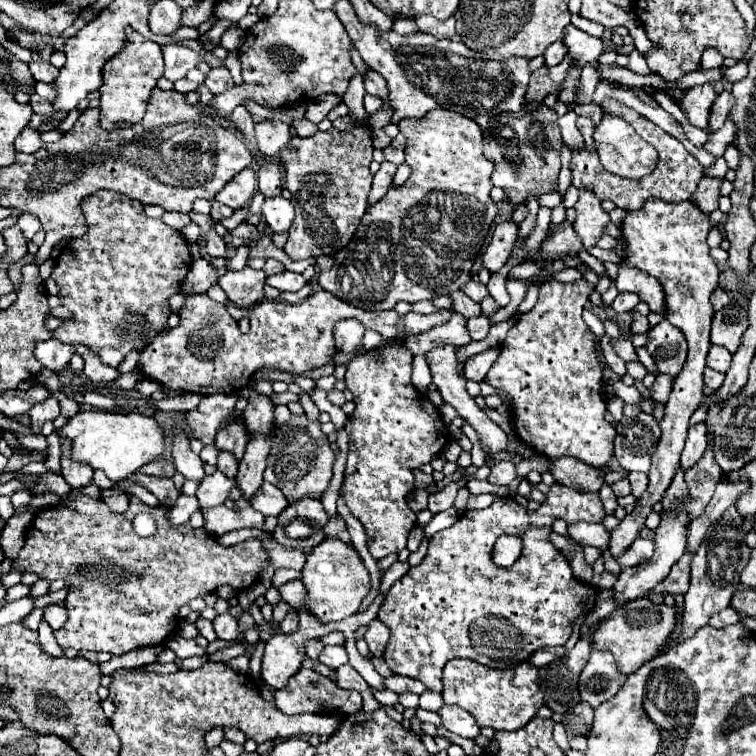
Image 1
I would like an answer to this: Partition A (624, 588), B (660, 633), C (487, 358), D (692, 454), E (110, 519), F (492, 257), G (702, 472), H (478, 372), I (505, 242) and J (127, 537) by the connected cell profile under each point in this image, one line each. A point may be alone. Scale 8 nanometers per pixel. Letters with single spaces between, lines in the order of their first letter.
A
B
C H
D
E J
F I
G

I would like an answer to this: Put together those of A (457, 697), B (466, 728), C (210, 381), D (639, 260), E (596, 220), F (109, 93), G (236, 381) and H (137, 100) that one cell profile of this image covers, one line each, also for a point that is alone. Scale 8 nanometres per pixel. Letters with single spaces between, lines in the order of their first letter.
A
B
C G
D
E
F H

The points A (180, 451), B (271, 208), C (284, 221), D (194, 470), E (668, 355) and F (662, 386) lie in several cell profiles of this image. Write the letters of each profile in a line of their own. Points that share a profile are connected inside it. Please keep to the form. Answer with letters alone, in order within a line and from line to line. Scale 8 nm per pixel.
A D
B C
E
F

